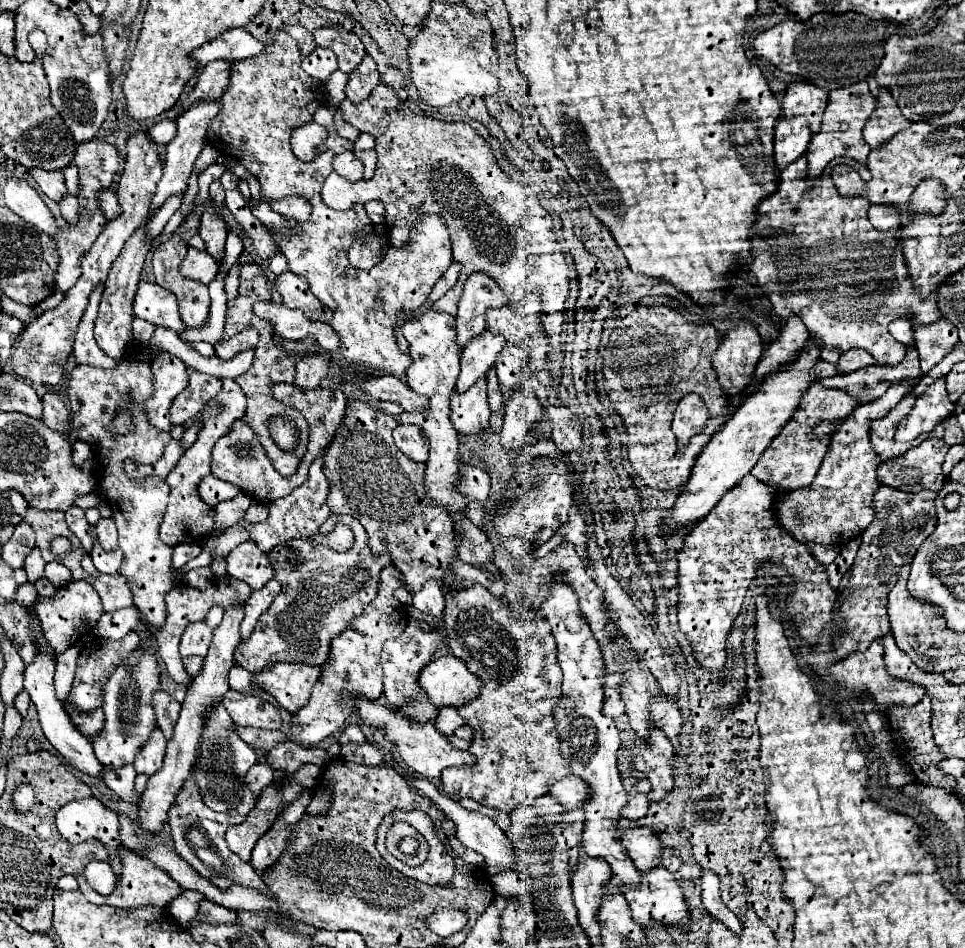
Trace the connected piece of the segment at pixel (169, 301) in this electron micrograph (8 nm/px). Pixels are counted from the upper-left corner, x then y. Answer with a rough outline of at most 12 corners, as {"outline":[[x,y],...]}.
{"outline":[[140,282],[134,314],[176,334],[188,326],[176,296],[162,286]]}

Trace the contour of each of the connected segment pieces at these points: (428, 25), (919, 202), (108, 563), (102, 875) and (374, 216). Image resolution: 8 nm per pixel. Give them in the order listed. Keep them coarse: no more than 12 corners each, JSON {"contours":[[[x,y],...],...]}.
{"contours":[[[432,2],[408,64],[418,96],[448,106],[498,90],[492,26]],[[928,178],[914,192],[912,212],[938,212],[944,186]],[[96,542],[90,552],[102,574],[120,576],[124,554],[104,552]],[[90,862],[86,880],[96,892],[112,894],[116,876],[108,862]],[[366,202],[368,218],[372,224],[384,222],[384,204]]]}

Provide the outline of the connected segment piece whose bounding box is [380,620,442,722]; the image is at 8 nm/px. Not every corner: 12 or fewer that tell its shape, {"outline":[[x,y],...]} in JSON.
{"outline":[[414,620],[384,642],[384,696],[410,718],[434,720],[418,674],[442,646]]}

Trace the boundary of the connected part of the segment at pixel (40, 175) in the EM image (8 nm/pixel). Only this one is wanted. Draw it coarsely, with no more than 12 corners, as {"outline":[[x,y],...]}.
{"outline":[[30,168],[28,178],[60,202],[66,194],[62,170]]}

